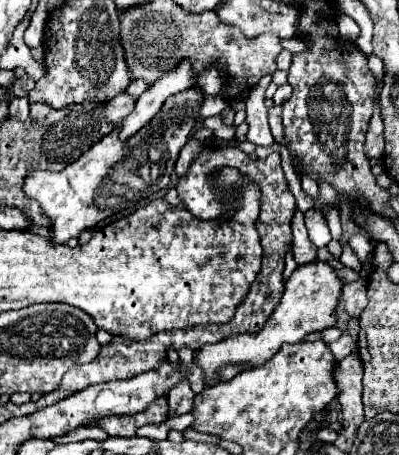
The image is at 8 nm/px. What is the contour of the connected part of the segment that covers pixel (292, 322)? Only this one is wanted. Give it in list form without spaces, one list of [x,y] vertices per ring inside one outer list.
[[[313,260],[309,264],[297,266],[289,282],[285,284],[285,294],[281,298],[281,304],[269,318],[269,322],[263,326],[257,334],[237,334],[233,338],[221,340],[217,344],[205,344],[203,350],[197,352],[195,362],[203,368],[207,384],[215,382],[215,372],[223,364],[241,364],[251,362],[253,366],[265,364],[269,358],[273,358],[281,344],[295,344],[301,342],[311,332],[321,332],[325,328],[335,326],[337,322],[337,304],[343,290],[343,278],[337,274],[337,270],[329,262]]]

